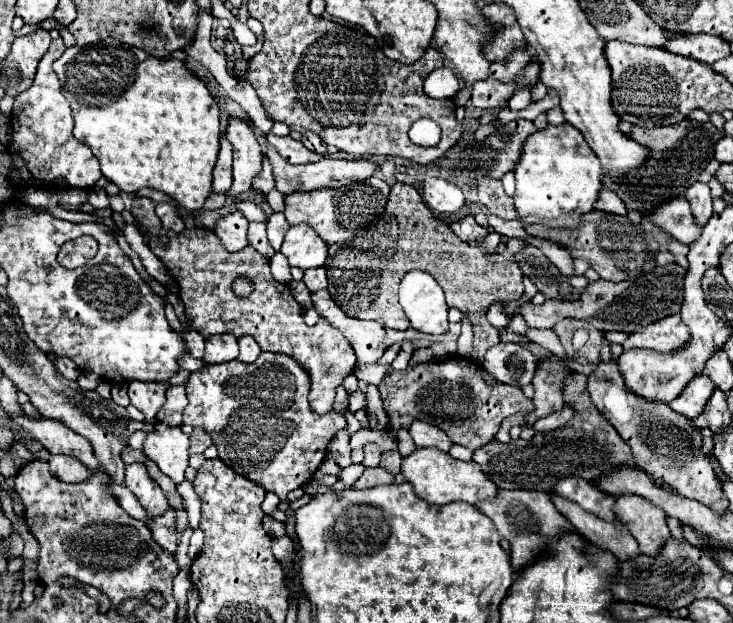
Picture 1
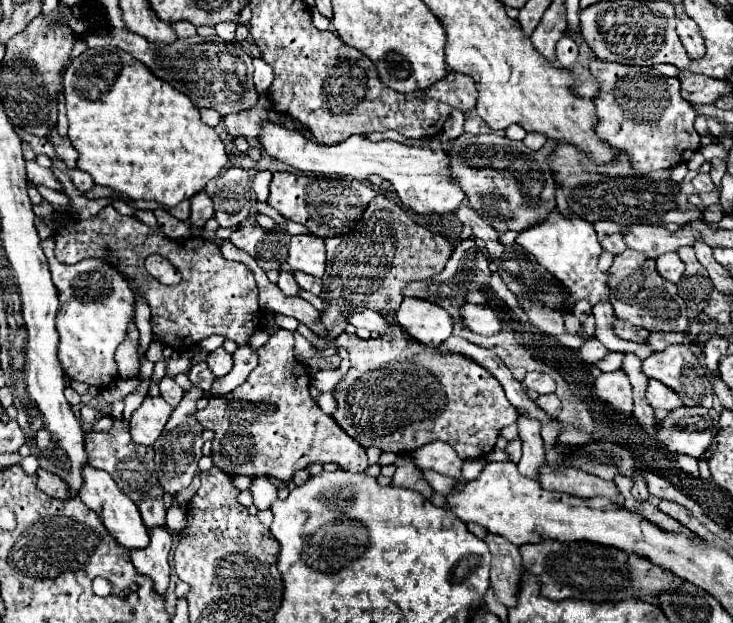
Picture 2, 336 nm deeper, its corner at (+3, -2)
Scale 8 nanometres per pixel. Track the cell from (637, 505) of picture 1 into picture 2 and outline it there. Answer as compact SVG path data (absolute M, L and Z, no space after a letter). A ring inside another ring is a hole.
M545 464L545 470L541 470L539 482L545 490L571 494L571 496L577 496L577 498L607 496L613 504L623 506L623 496L617 490L615 482L601 480L599 476L593 476L593 474L587 474L587 472L581 472L581 470L573 470L569 466L561 468L561 472L553 472Z

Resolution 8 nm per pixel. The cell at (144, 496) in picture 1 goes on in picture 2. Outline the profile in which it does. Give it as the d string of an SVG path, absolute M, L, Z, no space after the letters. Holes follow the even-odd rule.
M155 526L155 528L147 528L149 532L149 546L145 548L133 548L131 550L131 560L133 566L137 568L137 572L153 578L155 582L155 590L159 594L163 594L169 586L169 550L171 550L171 534L167 528L163 526Z

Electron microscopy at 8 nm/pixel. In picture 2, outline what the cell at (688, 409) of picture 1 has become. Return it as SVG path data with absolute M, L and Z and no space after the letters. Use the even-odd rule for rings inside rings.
M651 380L651 382L649 382L647 400L649 400L649 404L651 404L655 410L673 412L673 410L677 410L677 408L683 406L679 394L675 394L675 390L669 390L669 386L663 386L663 384L657 382L657 380Z

